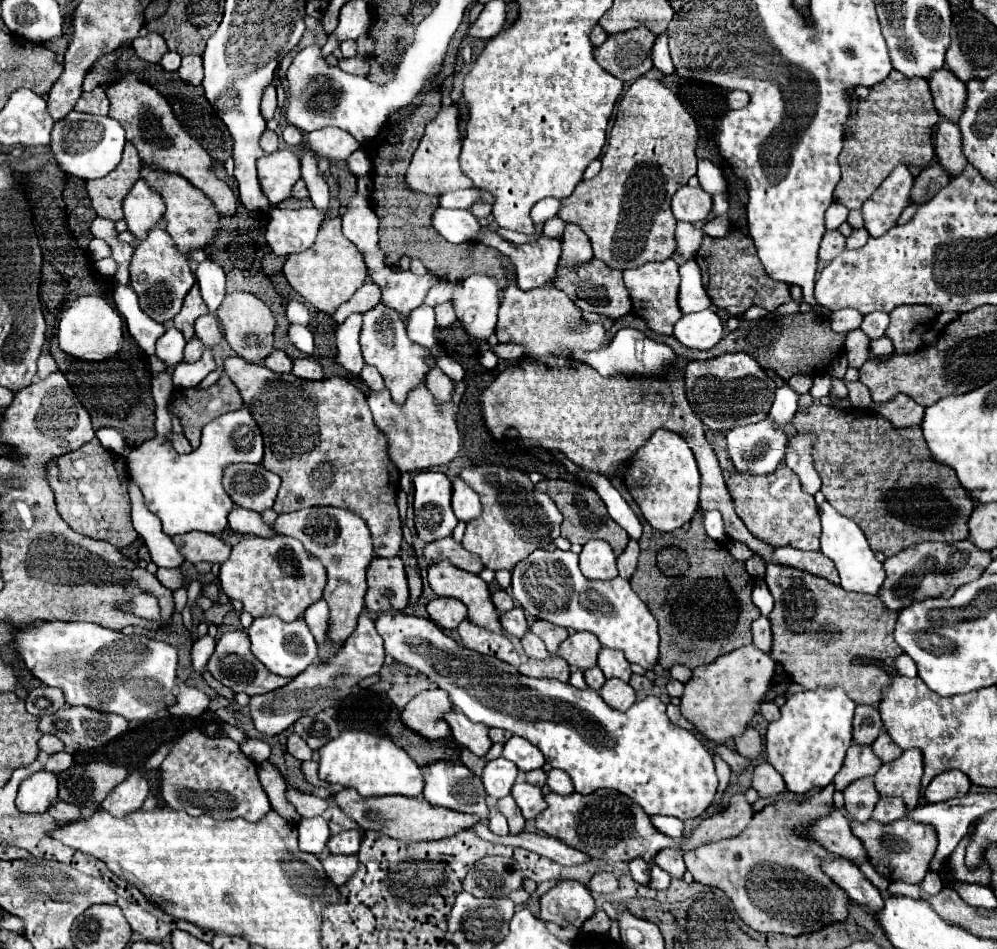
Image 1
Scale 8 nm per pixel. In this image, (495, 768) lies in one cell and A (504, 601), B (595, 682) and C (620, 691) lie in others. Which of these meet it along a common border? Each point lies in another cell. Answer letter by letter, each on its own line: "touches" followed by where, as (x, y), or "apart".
A: apart
B: apart
C: apart

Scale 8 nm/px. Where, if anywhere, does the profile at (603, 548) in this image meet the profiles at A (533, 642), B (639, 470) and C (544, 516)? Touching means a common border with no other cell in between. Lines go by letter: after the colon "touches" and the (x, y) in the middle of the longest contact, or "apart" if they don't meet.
A: apart
B: apart
C: apart

